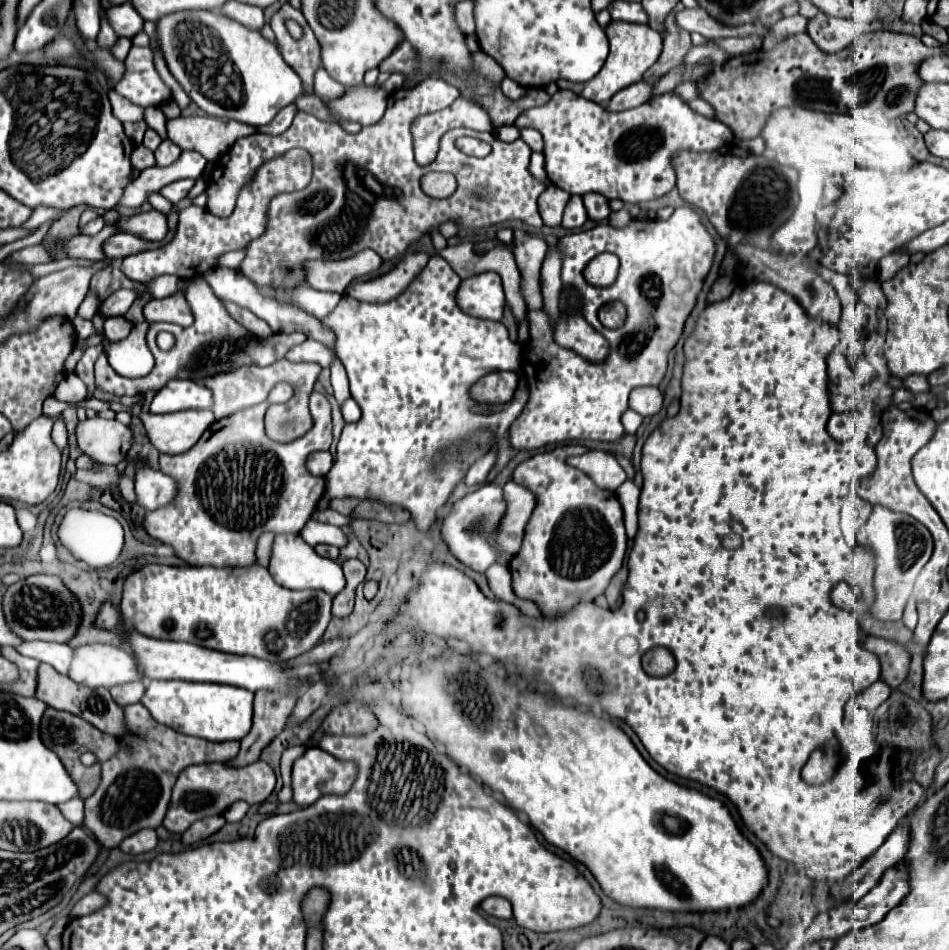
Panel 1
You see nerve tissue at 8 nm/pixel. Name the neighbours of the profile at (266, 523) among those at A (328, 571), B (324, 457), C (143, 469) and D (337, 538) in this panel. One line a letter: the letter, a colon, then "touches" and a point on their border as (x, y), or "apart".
A: touches (287, 533)
B: touches (307, 466)
C: touches (175, 493)
D: touches (303, 526)

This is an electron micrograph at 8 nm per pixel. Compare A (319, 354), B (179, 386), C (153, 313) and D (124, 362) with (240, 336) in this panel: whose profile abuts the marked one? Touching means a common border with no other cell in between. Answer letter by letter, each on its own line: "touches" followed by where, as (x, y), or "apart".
A: touches (296, 344)
B: touches (179, 378)
C: touches (177, 323)
D: touches (138, 376)

